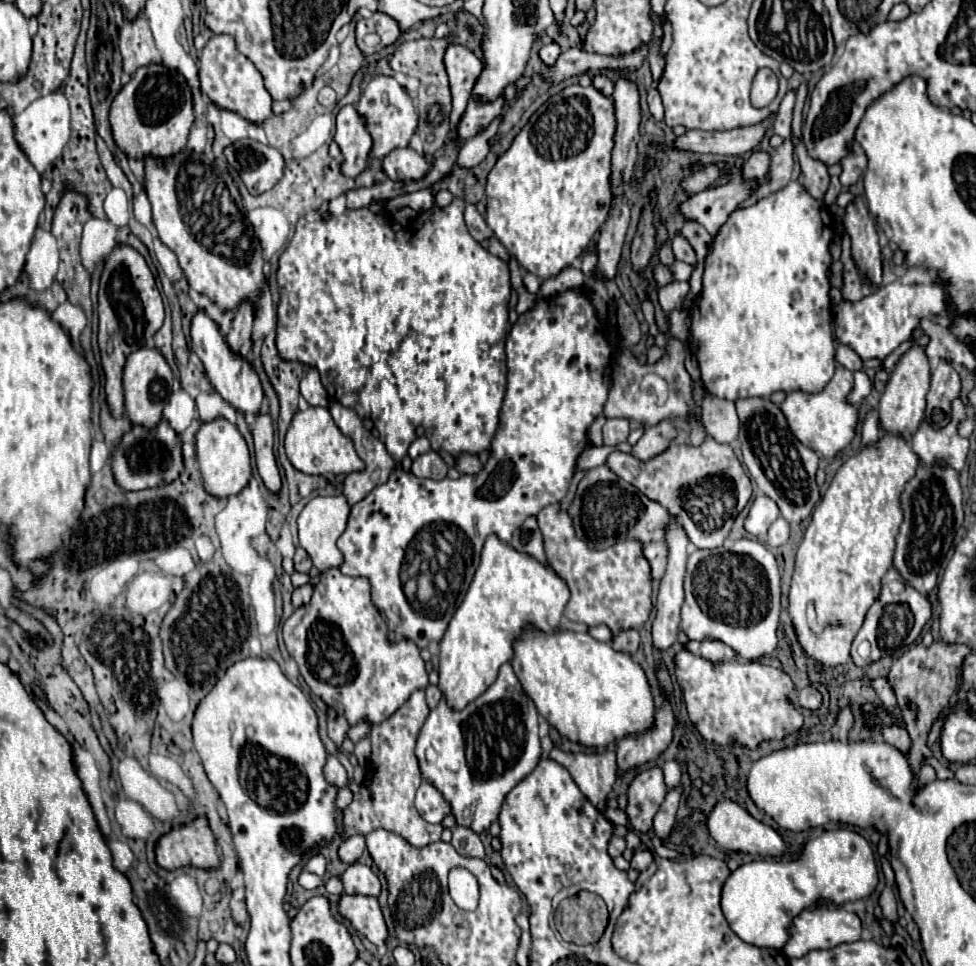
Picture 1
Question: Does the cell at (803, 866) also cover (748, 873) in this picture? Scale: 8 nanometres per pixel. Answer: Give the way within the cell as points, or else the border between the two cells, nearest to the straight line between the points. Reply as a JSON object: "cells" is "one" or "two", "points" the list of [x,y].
{"cells":"one","points":[[775,867]]}

